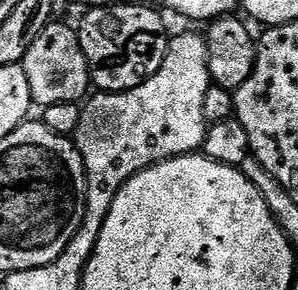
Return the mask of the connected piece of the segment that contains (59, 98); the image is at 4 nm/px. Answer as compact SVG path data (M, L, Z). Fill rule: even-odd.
M59 20L49 22L42 36L38 36L34 44L30 44L30 52L26 52L22 65L26 72L26 80L30 80L32 101L37 107L67 102L79 103L89 93L88 65L80 47L80 35L64 22Z

